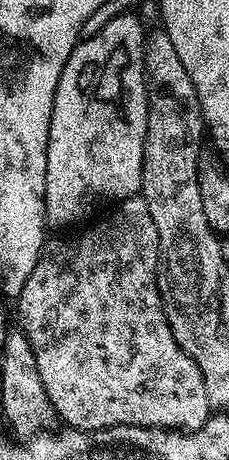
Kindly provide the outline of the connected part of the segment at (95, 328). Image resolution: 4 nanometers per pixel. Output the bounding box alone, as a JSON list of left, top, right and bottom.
[17,195,213,433]

